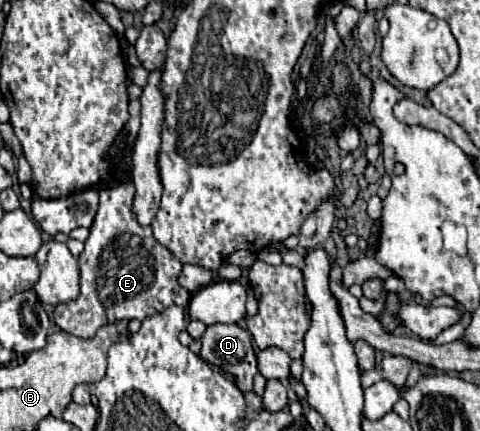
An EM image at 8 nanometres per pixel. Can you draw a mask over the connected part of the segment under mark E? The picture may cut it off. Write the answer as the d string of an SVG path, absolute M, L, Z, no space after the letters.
M122 175L116 181L100 187L98 215L94 219L94 225L90 227L90 237L86 239L86 249L78 257L80 295L78 295L78 299L74 299L70 303L60 303L54 307L54 323L70 335L90 339L96 333L96 329L110 325L110 323L132 321L132 319L142 321L150 315L162 313L166 307L172 307L172 305L188 307L190 293L178 285L178 273L182 269L182 263L152 237L150 227L140 227L136 223L136 219L130 211L132 199L134 199L134 183L128 175Z

